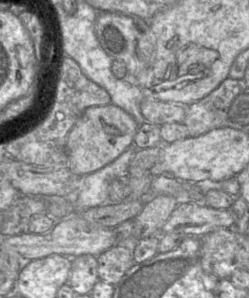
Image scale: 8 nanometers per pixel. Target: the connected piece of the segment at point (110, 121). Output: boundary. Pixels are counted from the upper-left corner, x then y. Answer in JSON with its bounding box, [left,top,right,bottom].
[67,103,138,175]

